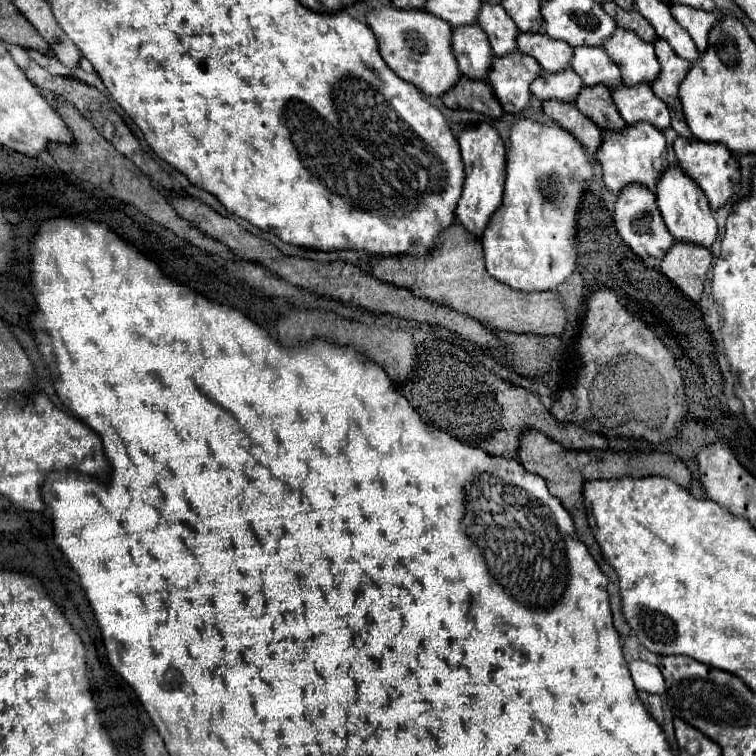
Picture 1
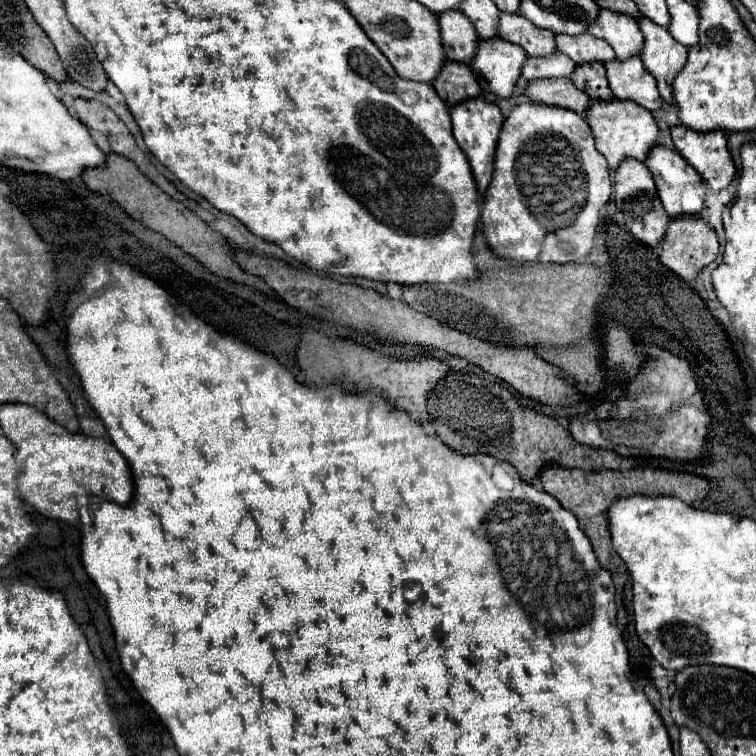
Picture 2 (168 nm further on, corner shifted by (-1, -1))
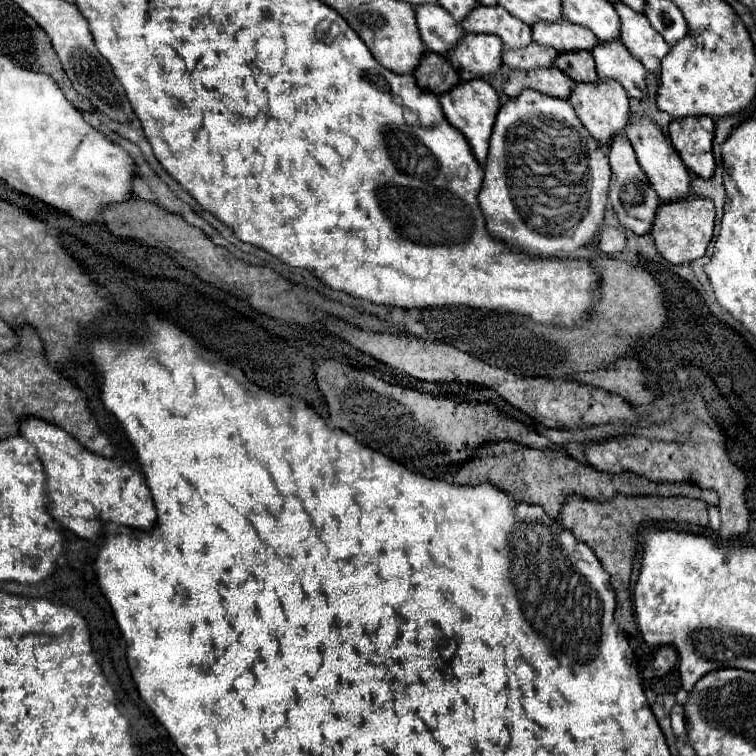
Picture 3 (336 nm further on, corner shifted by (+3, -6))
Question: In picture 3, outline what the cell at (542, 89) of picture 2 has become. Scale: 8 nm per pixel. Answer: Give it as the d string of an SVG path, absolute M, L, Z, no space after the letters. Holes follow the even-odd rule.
M533 68L533 70L513 70L503 84L503 92L507 96L519 96L523 88L533 88L543 94L565 98L571 94L575 82L563 74L559 68Z

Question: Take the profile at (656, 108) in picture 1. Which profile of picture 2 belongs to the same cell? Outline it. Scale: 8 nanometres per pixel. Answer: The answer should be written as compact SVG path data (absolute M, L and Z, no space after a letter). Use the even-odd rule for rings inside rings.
M639 57L607 63L605 69L615 99L633 101L649 111L659 111L663 107L663 99L657 91L657 81L643 67Z

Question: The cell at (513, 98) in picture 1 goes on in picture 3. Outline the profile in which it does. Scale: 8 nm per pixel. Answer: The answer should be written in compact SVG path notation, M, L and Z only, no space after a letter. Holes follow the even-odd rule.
M467 32L449 52L451 66L459 72L461 80L483 78L495 74L501 66L503 42L495 34Z

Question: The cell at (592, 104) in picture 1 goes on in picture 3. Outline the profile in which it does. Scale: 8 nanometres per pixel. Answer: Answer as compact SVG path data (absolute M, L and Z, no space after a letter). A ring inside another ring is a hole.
M587 50L577 52L561 52L555 58L555 66L563 70L573 82L597 82L599 76L595 72L593 56Z

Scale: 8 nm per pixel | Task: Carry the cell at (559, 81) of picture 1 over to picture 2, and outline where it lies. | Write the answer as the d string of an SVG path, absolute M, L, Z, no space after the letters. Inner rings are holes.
M557 53L547 59L527 59L523 67L523 77L527 81L537 81L537 79L561 79L561 77L571 77L575 71L575 63L567 59L567 55Z

